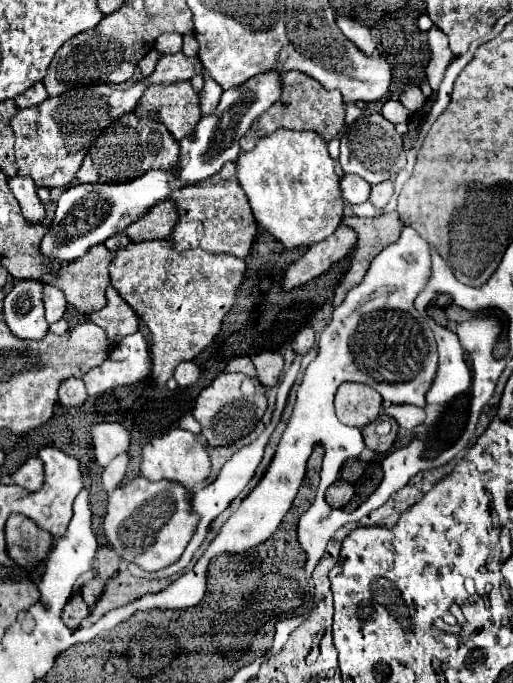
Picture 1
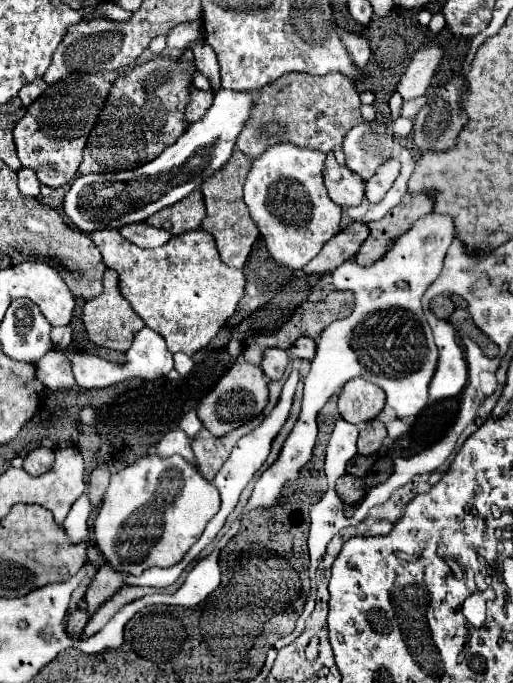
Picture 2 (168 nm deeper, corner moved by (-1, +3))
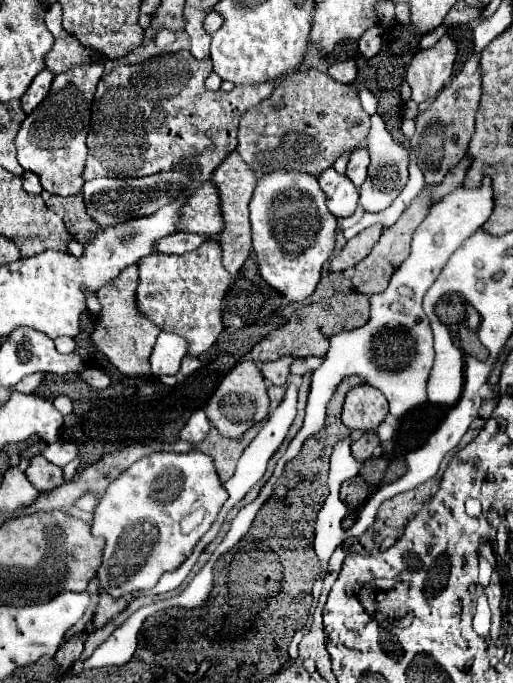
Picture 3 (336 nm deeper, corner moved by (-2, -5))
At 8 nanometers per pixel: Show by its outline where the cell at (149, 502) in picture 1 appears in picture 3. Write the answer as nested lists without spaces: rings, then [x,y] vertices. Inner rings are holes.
[[[196,449],[182,455],[174,451],[158,451],[136,461],[130,469],[126,469],[118,479],[110,483],[94,511],[92,535],[106,539],[104,559],[98,569],[100,593],[106,591],[112,599],[120,599],[134,591],[152,589],[152,585],[156,585],[156,581],[160,581],[164,573],[170,573],[184,563],[198,539],[214,523],[226,499],[228,493],[222,487],[218,471],[214,467],[214,459],[206,453],[200,453]]]

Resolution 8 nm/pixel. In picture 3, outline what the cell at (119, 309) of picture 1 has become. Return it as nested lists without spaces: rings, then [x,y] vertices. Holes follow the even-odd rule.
[[[138,265],[128,267],[112,285],[100,289],[98,301],[102,303],[102,313],[96,317],[96,327],[92,333],[92,341],[96,347],[110,359],[112,365],[118,367],[128,377],[138,377],[138,375],[150,375],[150,365],[148,357],[154,349],[156,337],[160,329],[148,321],[138,311],[136,305],[136,287],[138,287]]]

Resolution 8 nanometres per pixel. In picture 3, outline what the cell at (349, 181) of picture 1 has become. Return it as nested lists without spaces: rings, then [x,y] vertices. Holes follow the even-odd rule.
[[[332,167],[318,175],[320,189],[326,195],[326,205],[334,217],[350,217],[358,205],[358,189],[346,177],[336,173]]]

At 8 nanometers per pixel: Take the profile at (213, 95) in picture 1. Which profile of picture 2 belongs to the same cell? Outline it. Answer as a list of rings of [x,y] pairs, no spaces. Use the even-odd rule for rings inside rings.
[[[199,43],[199,45],[195,45],[193,55],[195,55],[197,71],[201,71],[211,81],[211,89],[213,89],[213,93],[217,93],[221,89],[221,77],[219,77],[219,63],[217,63],[213,49],[205,43]]]

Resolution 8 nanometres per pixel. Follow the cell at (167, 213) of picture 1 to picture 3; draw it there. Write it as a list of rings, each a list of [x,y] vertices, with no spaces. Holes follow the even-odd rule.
[[[206,181],[182,207],[180,231],[198,235],[218,235],[224,229],[218,189],[214,181]]]

